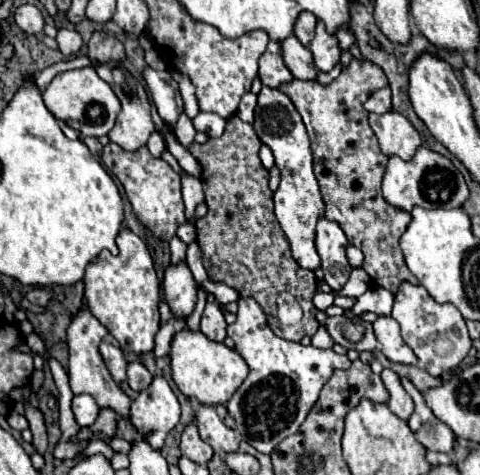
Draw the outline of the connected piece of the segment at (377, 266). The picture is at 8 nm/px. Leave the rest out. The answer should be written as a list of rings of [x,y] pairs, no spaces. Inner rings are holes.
[[[351,60],[329,86],[321,86],[315,80],[305,82],[295,78],[287,86],[281,86],[281,92],[293,100],[307,126],[313,168],[325,202],[325,218],[337,222],[349,238],[349,244],[361,248],[365,254],[363,270],[369,278],[377,286],[397,294],[401,282],[417,284],[417,278],[405,266],[399,248],[399,238],[409,228],[411,214],[393,208],[381,196],[381,180],[389,158],[379,150],[377,138],[367,122],[369,112],[363,108],[365,100],[383,86],[387,86],[387,78],[379,66],[365,60]]]

